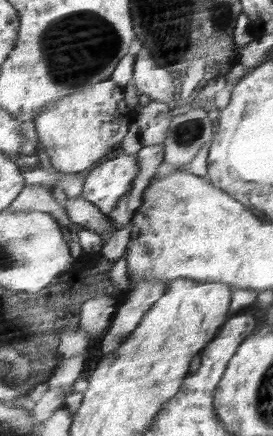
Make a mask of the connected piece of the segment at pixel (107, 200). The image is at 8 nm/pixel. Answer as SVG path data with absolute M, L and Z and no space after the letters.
M121 154L94 168L86 181L83 196L106 214L119 207L120 200L135 188L140 175L139 154Z

